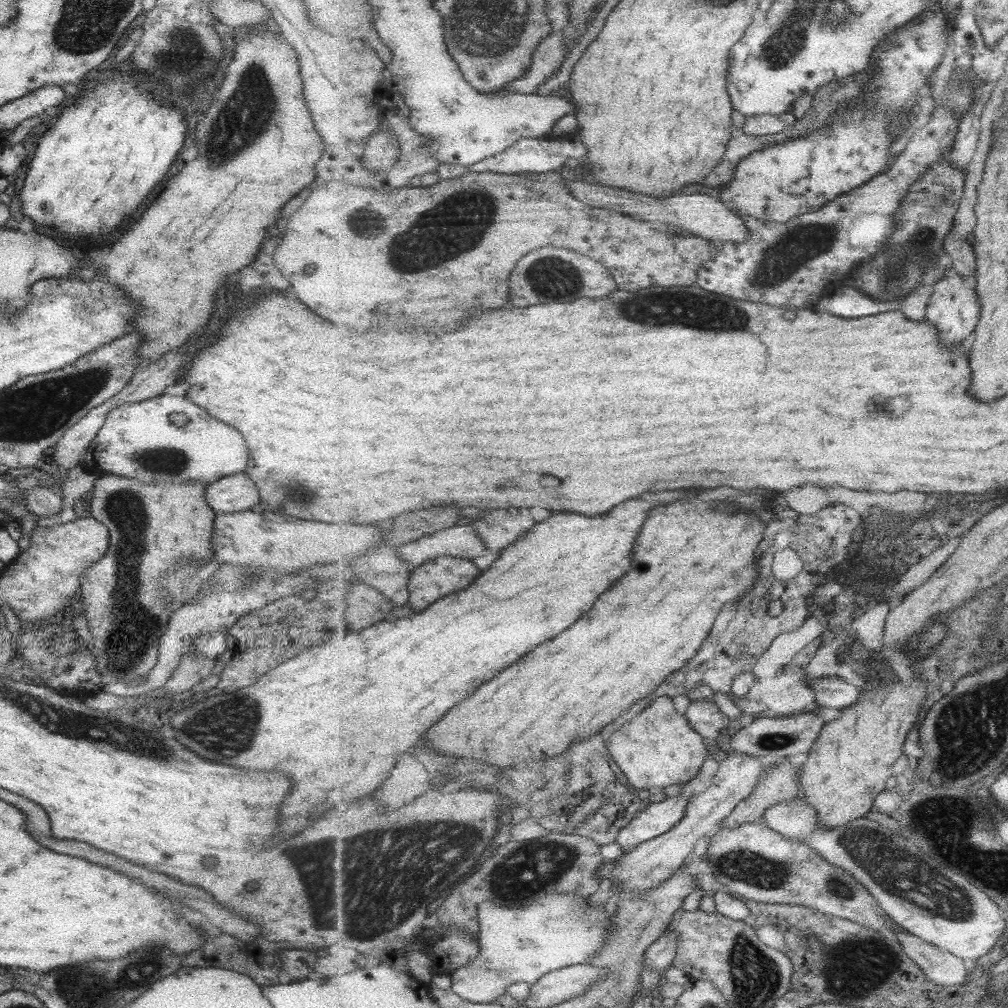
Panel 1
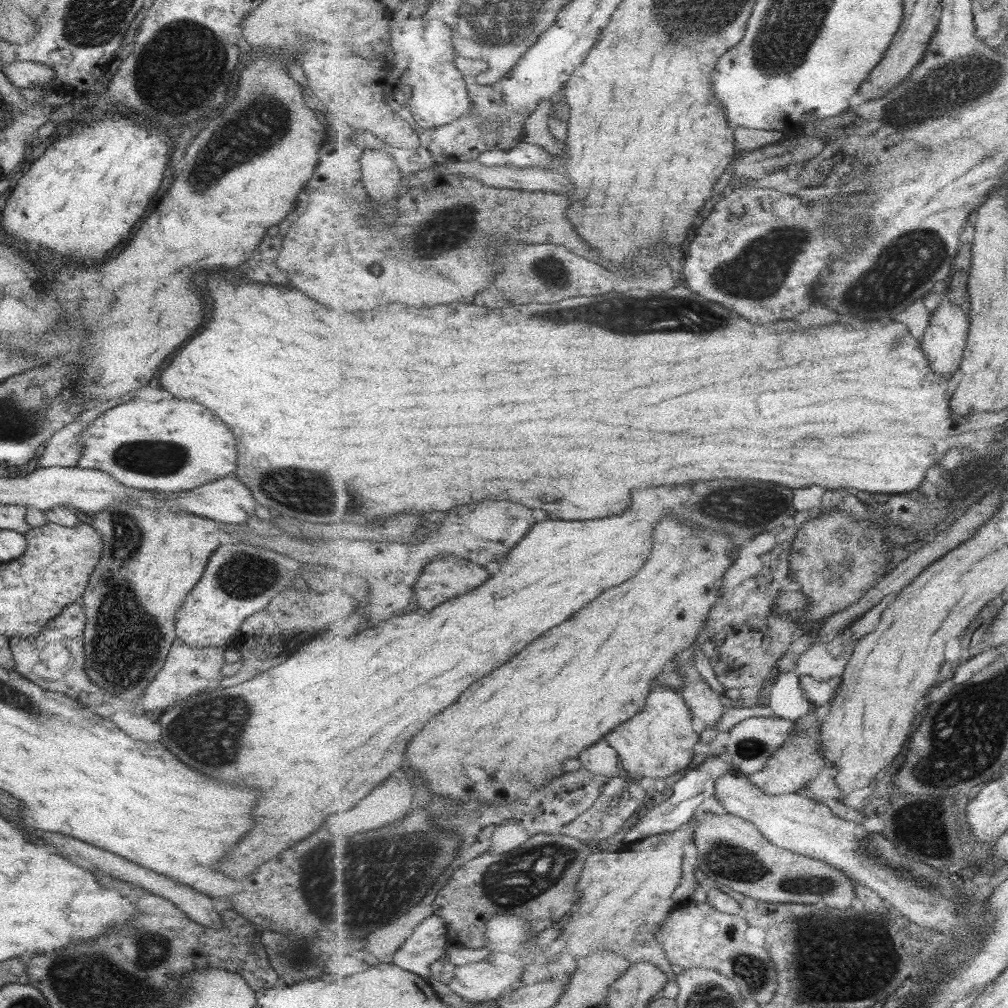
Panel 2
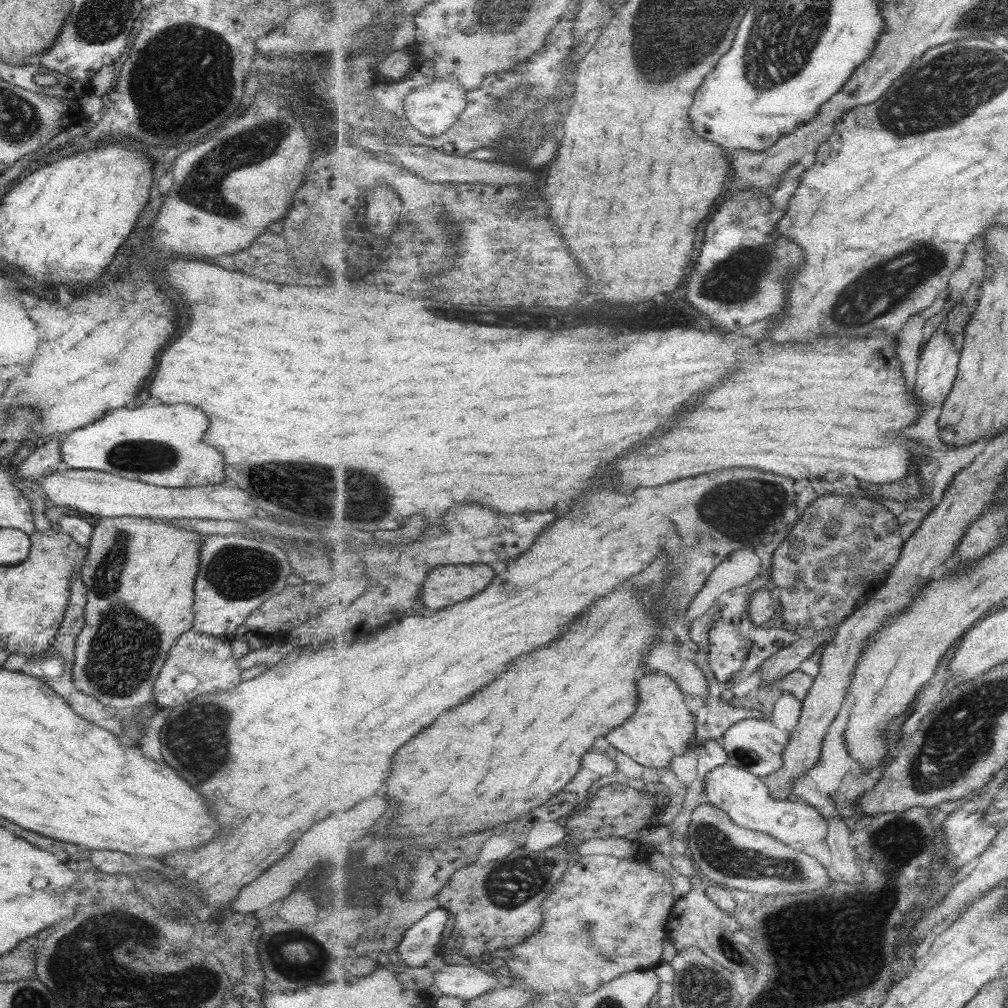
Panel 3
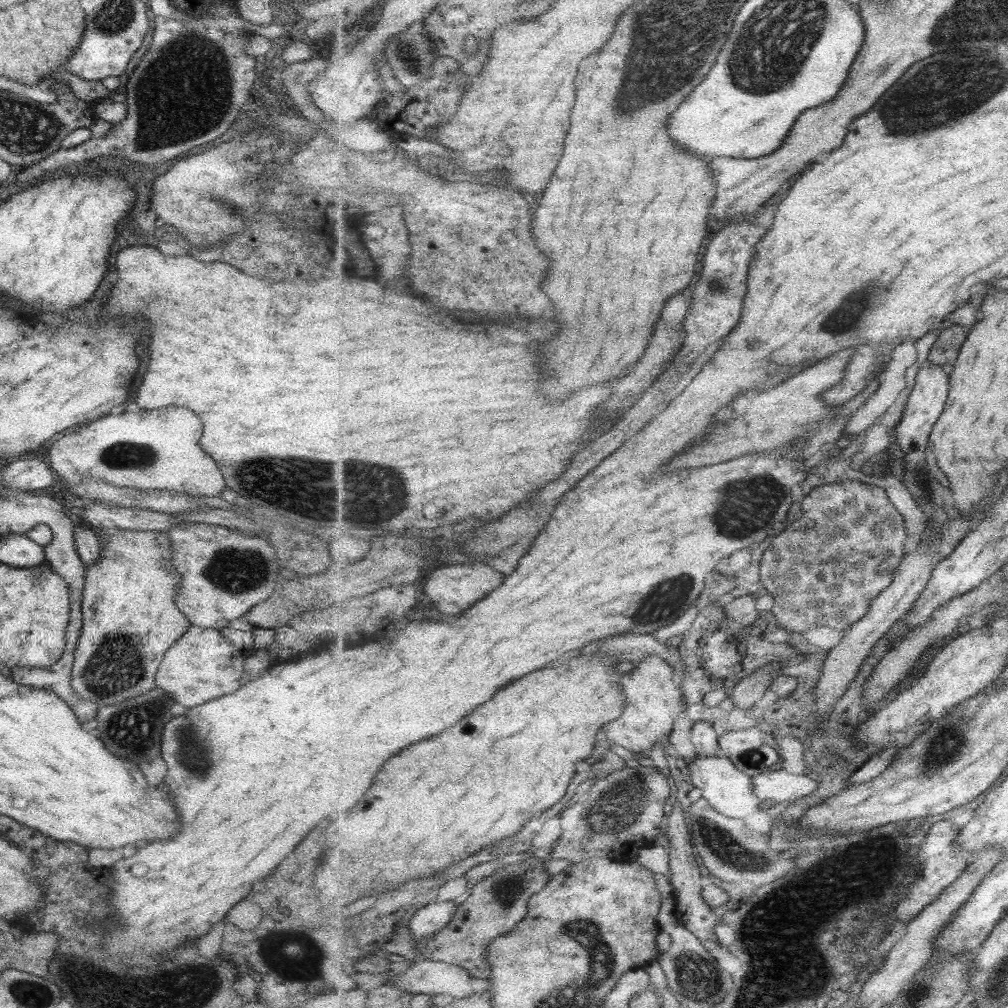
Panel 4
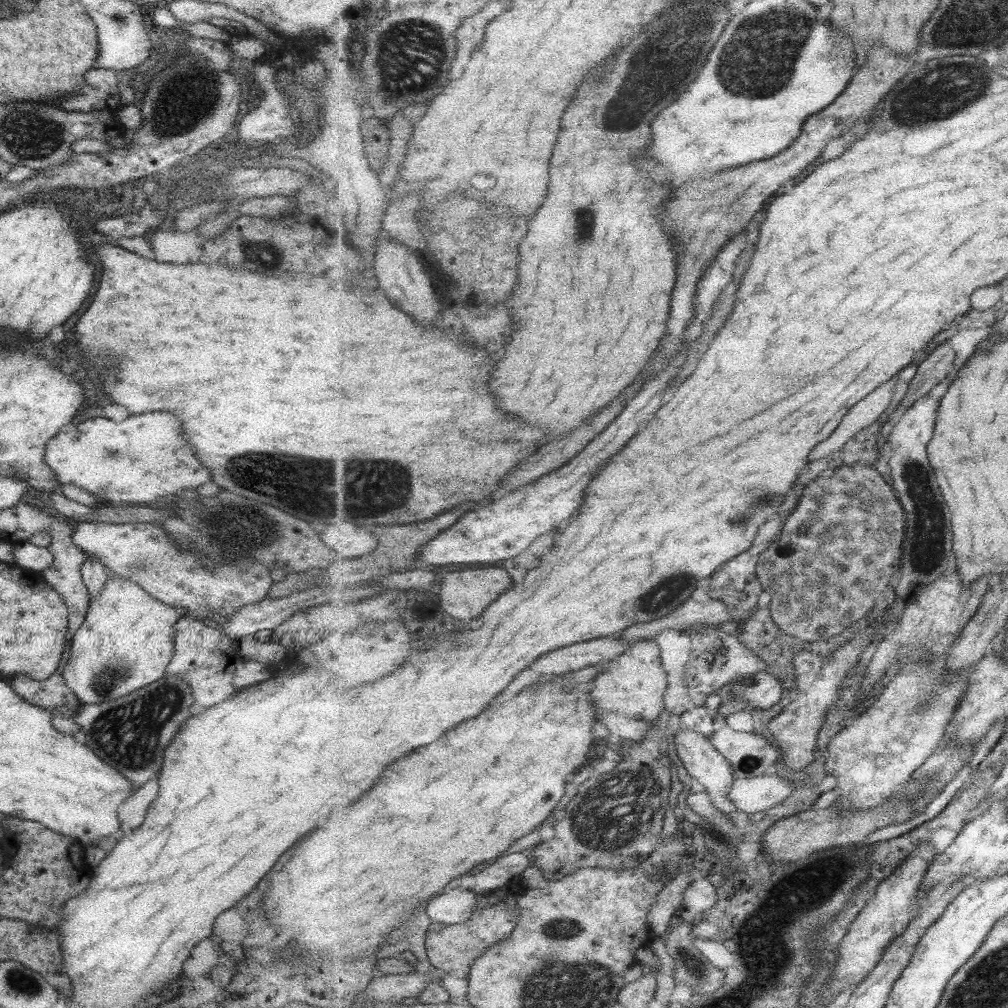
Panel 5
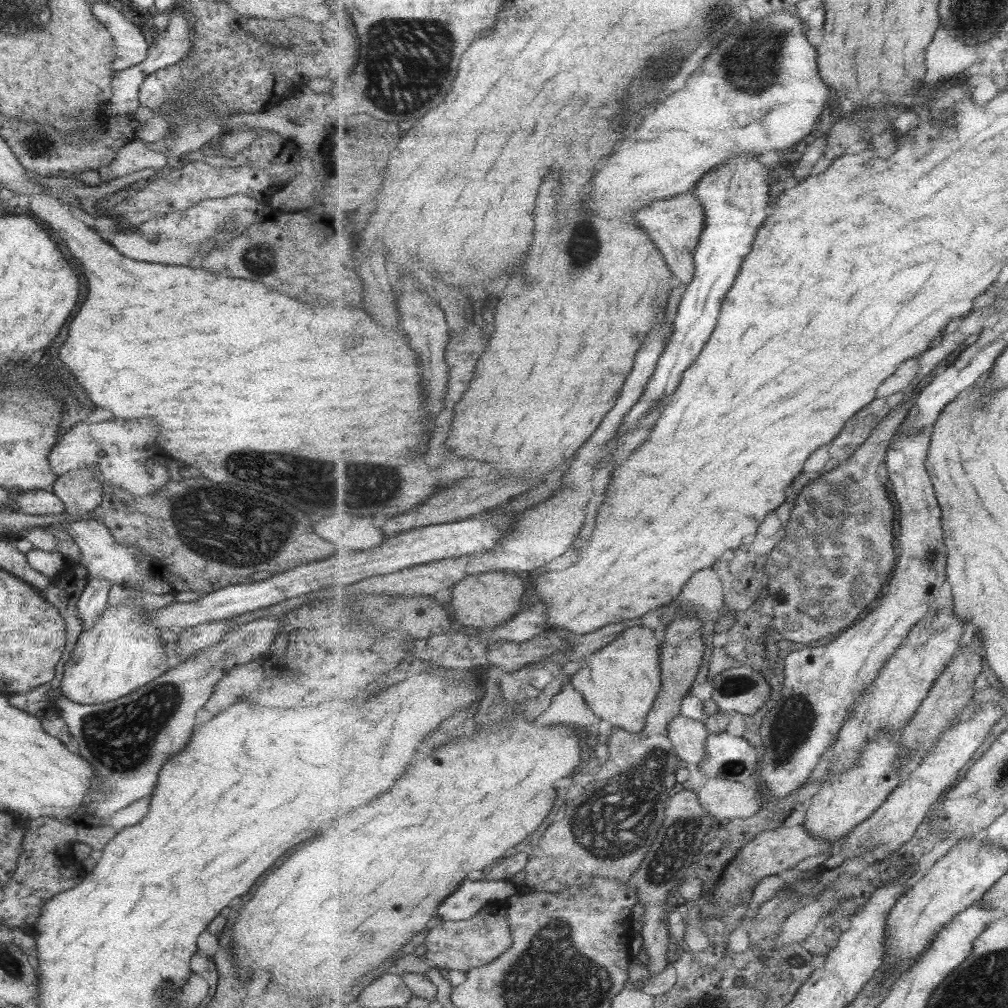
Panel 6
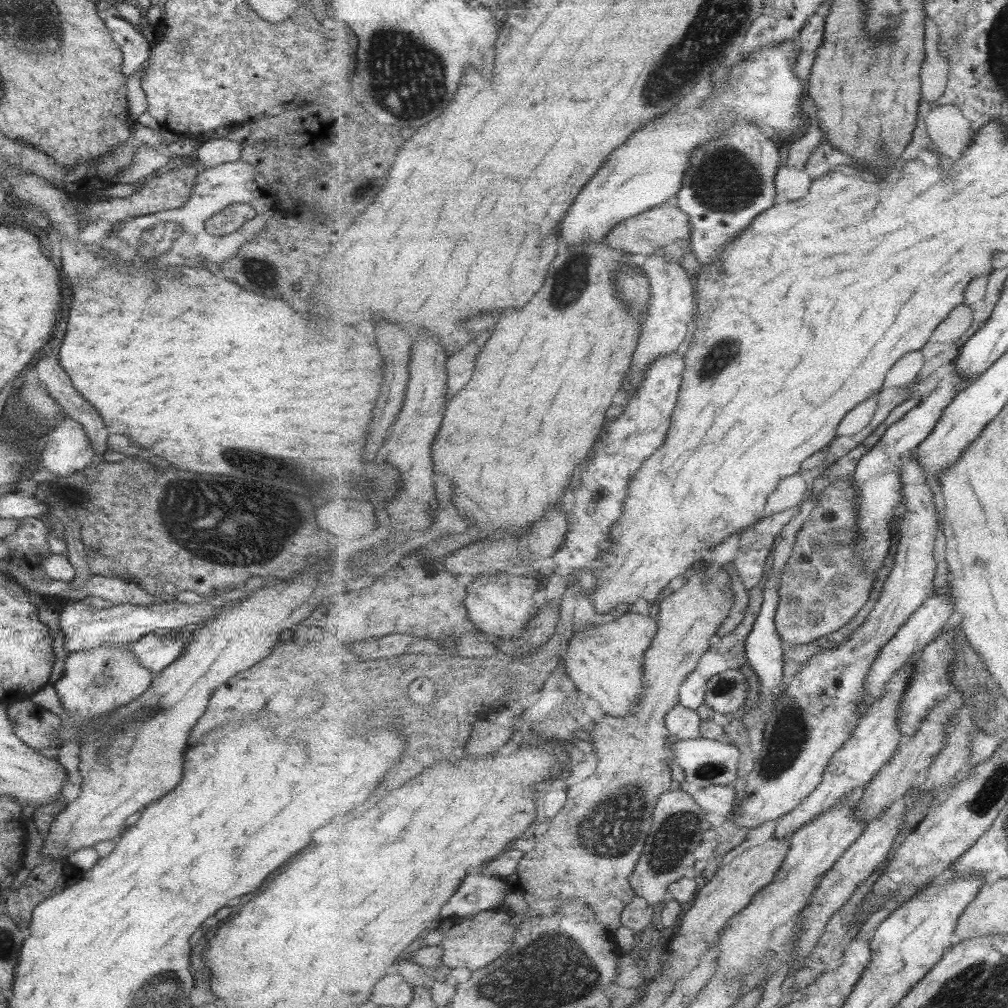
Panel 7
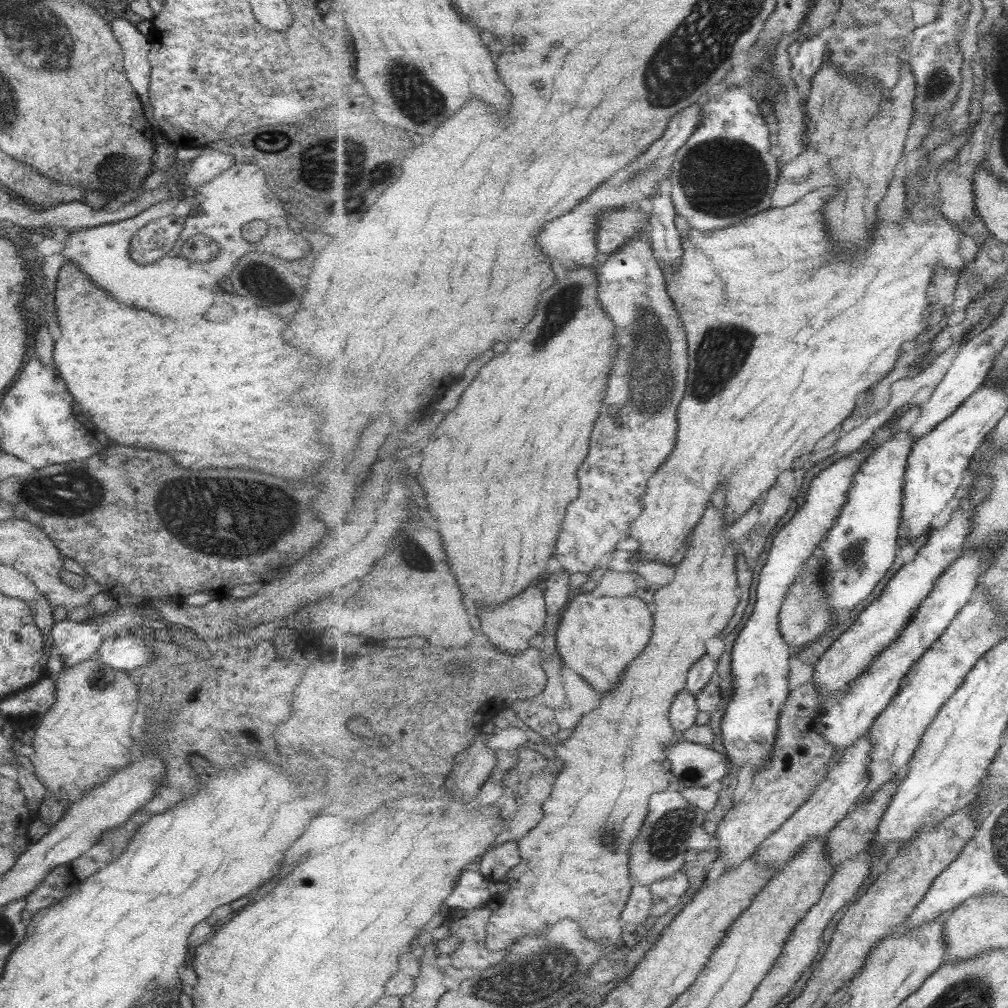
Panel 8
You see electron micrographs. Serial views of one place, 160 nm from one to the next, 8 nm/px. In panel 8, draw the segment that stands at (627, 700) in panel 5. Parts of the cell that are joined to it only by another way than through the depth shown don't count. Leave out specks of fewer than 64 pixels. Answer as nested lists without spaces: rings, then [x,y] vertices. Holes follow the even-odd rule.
[[[593,591],[577,595],[561,612],[555,634],[558,653],[569,668],[585,677],[601,694],[619,688],[628,666],[645,650],[655,628],[654,613],[637,596],[595,596]]]

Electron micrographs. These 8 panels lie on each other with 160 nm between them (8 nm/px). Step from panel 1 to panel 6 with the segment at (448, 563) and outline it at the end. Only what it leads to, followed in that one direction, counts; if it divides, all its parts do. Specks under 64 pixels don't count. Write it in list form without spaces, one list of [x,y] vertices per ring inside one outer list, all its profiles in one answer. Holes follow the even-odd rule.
[[[493,571],[472,574],[450,589],[451,605],[455,620],[467,627],[477,627],[481,631],[495,628],[513,619],[521,610],[521,598],[525,596],[525,582],[510,571]]]

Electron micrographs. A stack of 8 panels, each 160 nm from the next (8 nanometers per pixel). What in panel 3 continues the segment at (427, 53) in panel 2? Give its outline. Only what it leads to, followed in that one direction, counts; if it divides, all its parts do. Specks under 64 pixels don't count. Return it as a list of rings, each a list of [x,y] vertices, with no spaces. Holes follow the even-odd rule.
[[[453,74],[434,77],[434,79],[427,85],[416,88],[405,99],[404,107],[406,110],[406,117],[410,123],[419,132],[422,132],[428,137],[438,137],[445,134],[457,121],[461,120],[461,111],[463,104],[467,104],[465,98],[465,90],[459,84],[458,78]]]

